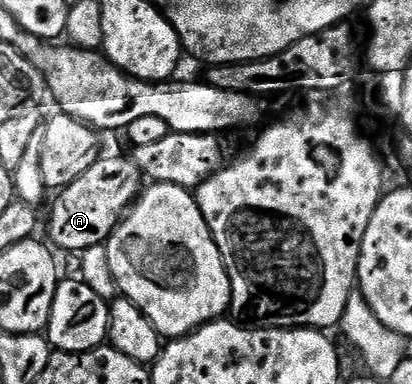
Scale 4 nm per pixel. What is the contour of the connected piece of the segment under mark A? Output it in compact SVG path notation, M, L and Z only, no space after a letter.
M105 156L96 160L81 177L56 193L57 201L49 212L48 239L52 247L82 254L89 247L104 245L142 191L143 177L132 159Z

